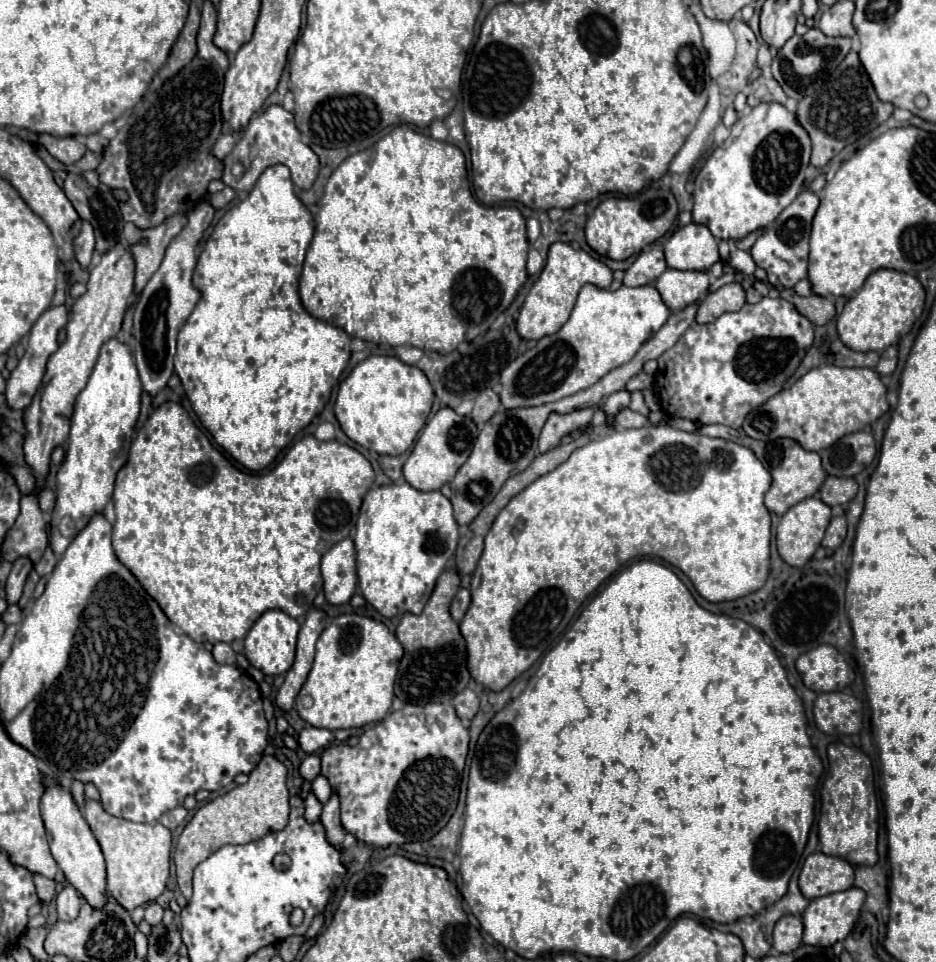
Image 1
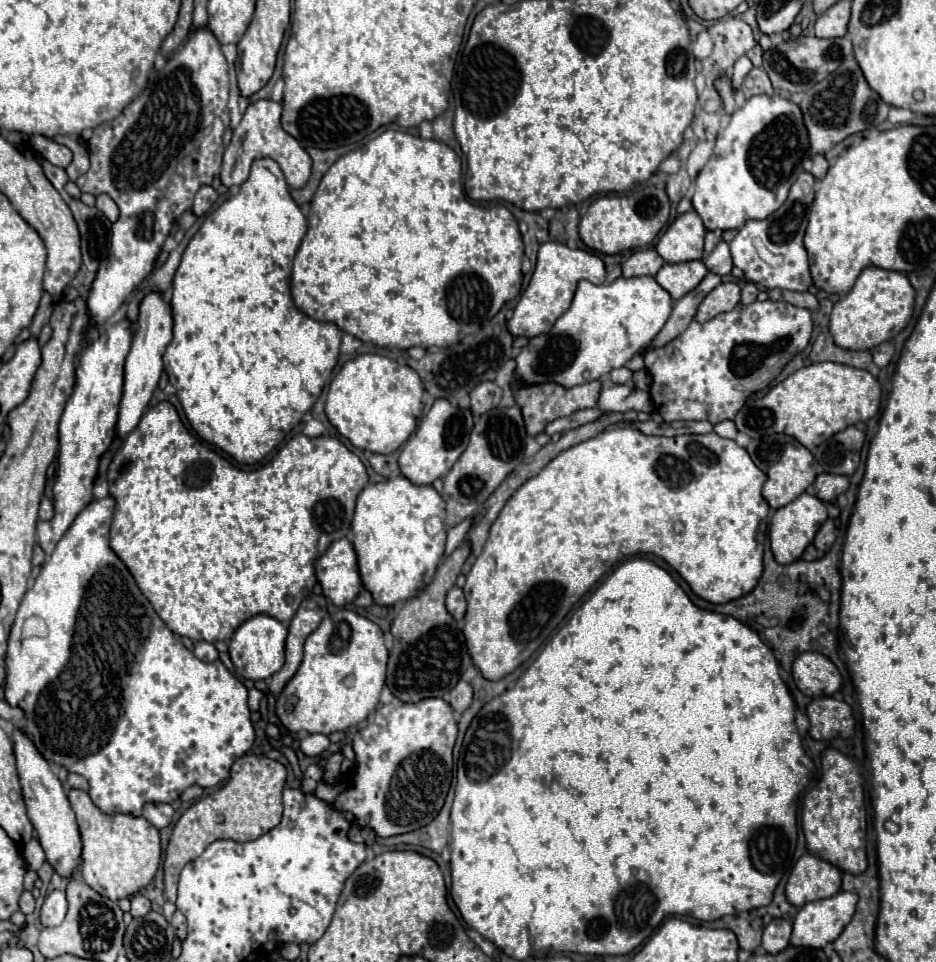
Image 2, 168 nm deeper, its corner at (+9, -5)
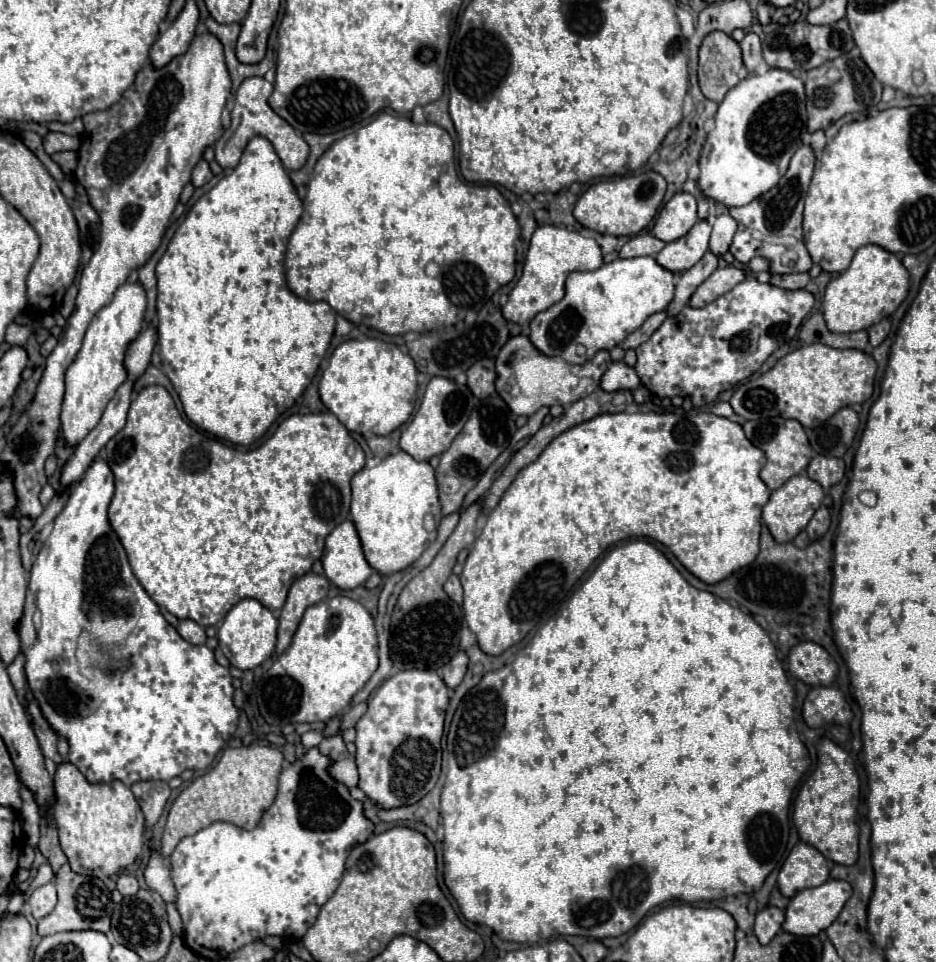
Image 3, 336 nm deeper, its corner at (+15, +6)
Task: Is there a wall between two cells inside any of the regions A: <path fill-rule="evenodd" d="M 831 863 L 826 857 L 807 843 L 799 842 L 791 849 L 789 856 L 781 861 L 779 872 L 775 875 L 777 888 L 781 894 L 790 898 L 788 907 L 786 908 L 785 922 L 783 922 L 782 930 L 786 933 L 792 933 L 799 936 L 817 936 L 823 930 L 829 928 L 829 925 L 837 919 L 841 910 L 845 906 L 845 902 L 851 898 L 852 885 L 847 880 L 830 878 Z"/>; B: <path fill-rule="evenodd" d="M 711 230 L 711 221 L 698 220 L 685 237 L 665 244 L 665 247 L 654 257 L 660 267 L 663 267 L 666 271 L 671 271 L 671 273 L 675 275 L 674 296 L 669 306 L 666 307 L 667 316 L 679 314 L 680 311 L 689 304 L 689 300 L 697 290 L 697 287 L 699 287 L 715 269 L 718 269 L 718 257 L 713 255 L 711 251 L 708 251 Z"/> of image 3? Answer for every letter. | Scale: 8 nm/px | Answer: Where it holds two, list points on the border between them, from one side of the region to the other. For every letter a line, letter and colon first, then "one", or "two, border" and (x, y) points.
A: two, border (830, 878), (817, 886), (803, 888), (790, 898)
B: two, border (707, 250), (695, 264), (675, 275)

